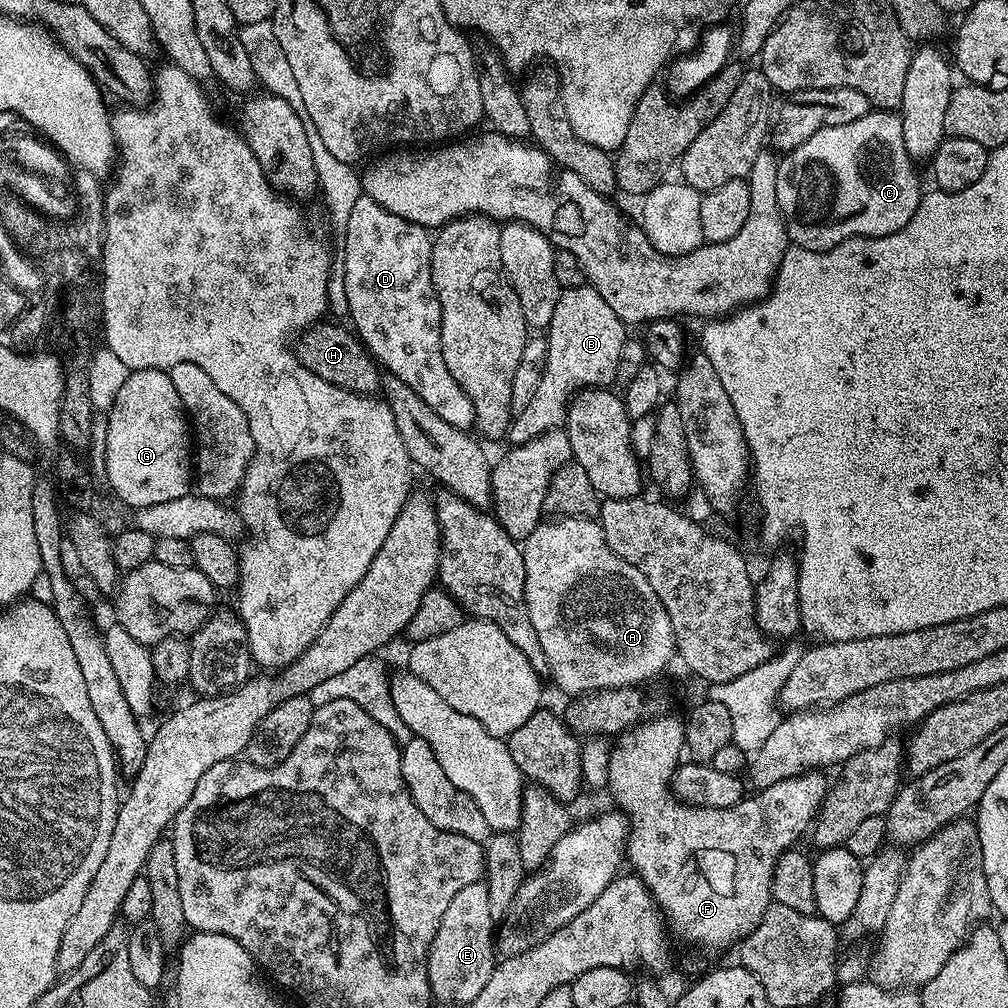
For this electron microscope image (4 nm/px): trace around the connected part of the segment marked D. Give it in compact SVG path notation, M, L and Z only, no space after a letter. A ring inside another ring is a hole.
M361 195L351 209L345 234L345 254L342 257L344 300L348 303L351 327L377 365L387 375L397 376L406 382L406 386L410 386L410 390L414 390L414 394L418 394L418 398L422 398L422 402L426 402L426 406L430 406L442 422L468 430L476 422L474 406L466 390L454 382L454 374L446 370L446 362L442 358L442 310L432 281L432 242L429 229L406 218L398 218L398 214L390 214L390 210L378 206L374 198Z

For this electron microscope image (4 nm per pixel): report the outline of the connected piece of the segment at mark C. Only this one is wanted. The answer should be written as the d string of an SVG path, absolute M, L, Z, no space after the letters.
M873 110L866 114L866 118L858 118L858 122L846 122L846 126L830 126L818 130L818 134L806 138L806 142L802 142L802 146L787 153L778 166L778 206L784 215L784 226L788 229L789 241L797 248L828 252L842 241L850 239L851 236L885 236L902 230L902 226L906 226L906 222L910 222L910 218L914 218L920 205L922 187L920 188L920 176L916 173L915 167L917 168L917 165L906 150L906 142L902 138L902 122L895 111Z

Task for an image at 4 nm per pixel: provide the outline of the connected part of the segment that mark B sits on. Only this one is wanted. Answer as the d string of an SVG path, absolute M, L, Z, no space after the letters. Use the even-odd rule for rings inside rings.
M591 286L563 289L558 298L558 306L554 306L554 318L550 318L546 329L548 357L541 382L526 408L512 416L506 433L506 440L509 440L507 443L512 446L525 444L538 434L546 434L561 427L568 419L568 406L573 393L581 388L611 385L616 379L618 362L622 358L622 346L626 339L624 332L626 325L620 321L618 314L614 314L614 310L610 310L610 306L606 306L602 294L598 294Z

